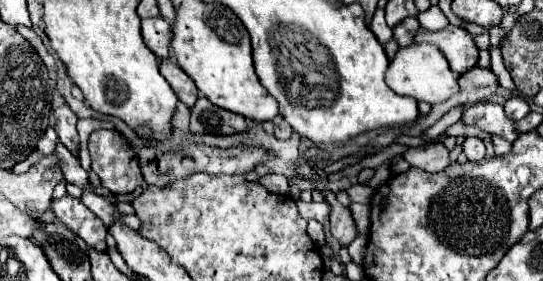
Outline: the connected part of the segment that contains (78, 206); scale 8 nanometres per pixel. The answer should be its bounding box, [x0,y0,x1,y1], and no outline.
[51,194,107,252]

